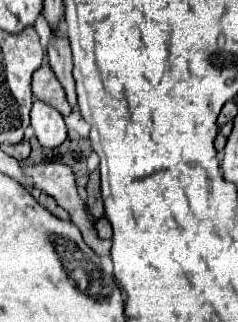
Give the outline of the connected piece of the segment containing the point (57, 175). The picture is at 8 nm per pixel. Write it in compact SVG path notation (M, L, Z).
M40 163L34 167L22 167L22 173L32 179L34 189L40 189L42 193L50 195L62 209L66 209L72 217L72 223L78 225L84 241L90 245L90 249L96 255L108 255L110 253L110 239L100 239L94 221L90 215L82 209L82 195L78 195L76 183L74 183L74 171L68 165L62 163Z

